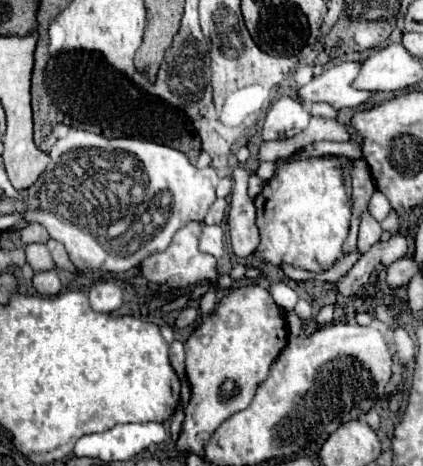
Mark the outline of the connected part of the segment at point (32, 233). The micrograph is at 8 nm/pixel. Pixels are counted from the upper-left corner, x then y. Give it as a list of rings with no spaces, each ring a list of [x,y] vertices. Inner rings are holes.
[[[28,223],[20,231],[20,239],[22,239],[24,245],[28,245],[28,243],[46,243],[50,239],[50,235],[40,223]]]

